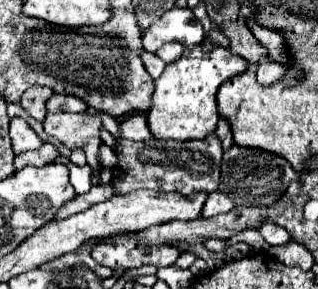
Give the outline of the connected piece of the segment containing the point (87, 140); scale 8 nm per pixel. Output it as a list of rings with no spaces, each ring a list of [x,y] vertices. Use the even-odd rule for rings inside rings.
[[[47,114],[43,120],[45,132],[59,142],[73,148],[83,148],[87,154],[87,164],[95,170],[93,172],[93,186],[99,180],[99,118],[87,118],[83,114]]]

